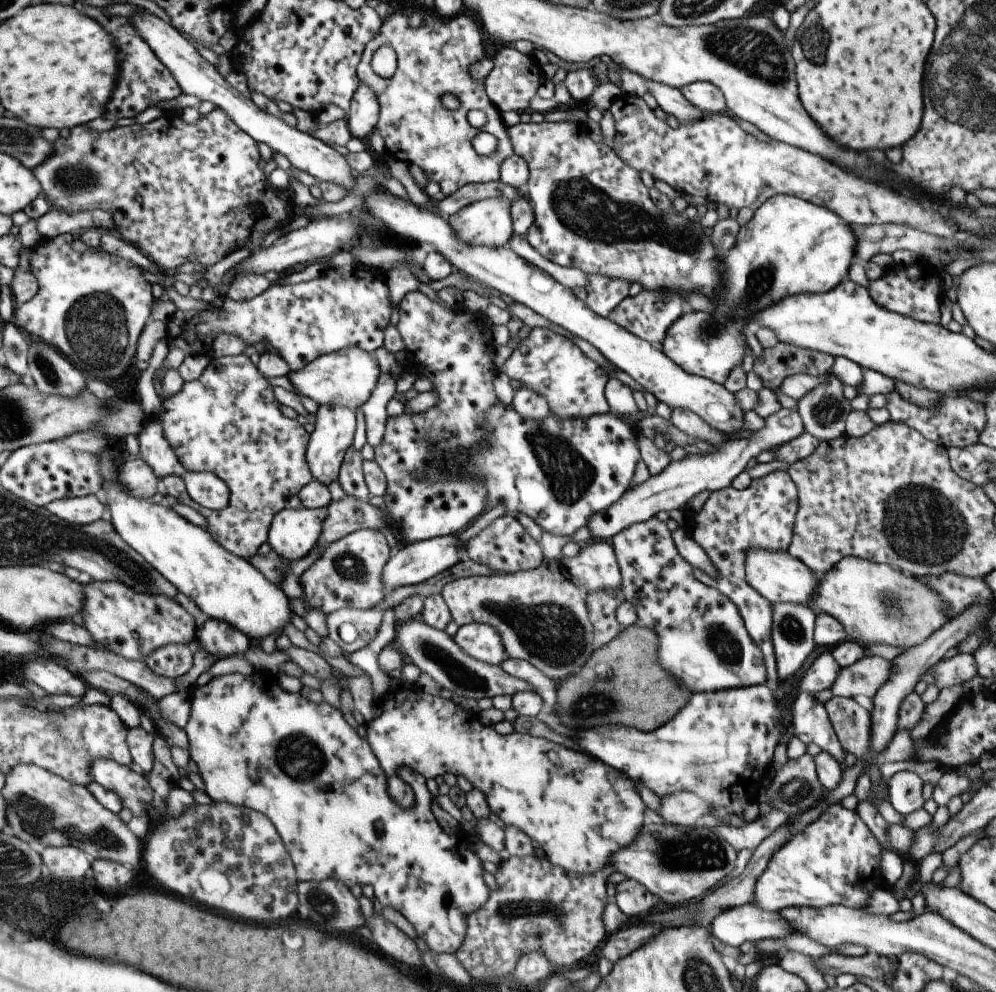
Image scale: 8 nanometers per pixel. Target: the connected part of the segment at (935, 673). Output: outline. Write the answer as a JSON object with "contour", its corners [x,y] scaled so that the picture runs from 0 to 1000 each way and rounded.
{"contour":[[[963,658],[957,663],[943,666],[927,680],[925,685],[945,696],[959,690],[966,691],[982,679],[978,661],[971,658]]]}

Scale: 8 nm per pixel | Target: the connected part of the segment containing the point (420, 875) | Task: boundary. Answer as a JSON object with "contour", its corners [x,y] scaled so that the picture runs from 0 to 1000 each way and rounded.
{"contour":[[[231,679],[227,681],[217,681],[209,690],[203,693],[196,693],[192,698],[192,718],[189,729],[186,733],[186,738],[188,739],[188,746],[189,746],[189,755],[191,757],[192,765],[199,771],[199,775],[201,775],[201,782],[205,787],[207,792],[206,798],[209,802],[211,802],[212,806],[215,809],[218,808],[233,808],[233,810],[237,810],[243,814],[247,814],[252,817],[257,817],[259,820],[265,821],[273,832],[279,837],[279,841],[283,843],[283,847],[285,847],[285,851],[287,851],[287,856],[289,857],[289,861],[291,861],[293,870],[296,874],[298,888],[327,888],[328,886],[336,886],[340,889],[346,891],[347,894],[352,894],[355,891],[360,891],[361,894],[364,892],[371,892],[376,896],[376,904],[382,908],[384,914],[393,914],[395,917],[398,917],[401,921],[404,921],[404,924],[407,924],[412,932],[416,935],[418,943],[432,955],[431,958],[434,958],[438,961],[458,961],[464,950],[466,949],[468,940],[469,940],[469,925],[473,920],[476,920],[478,917],[484,915],[484,913],[488,912],[488,909],[491,907],[493,903],[493,897],[486,889],[486,875],[485,869],[469,854],[469,851],[464,848],[462,845],[462,841],[450,842],[443,834],[442,831],[438,828],[438,825],[435,823],[433,819],[433,808],[434,808],[434,801],[430,797],[429,794],[429,786],[426,785],[422,780],[418,778],[412,777],[411,775],[406,775],[403,777],[403,784],[413,793],[413,796],[416,800],[416,811],[413,815],[405,815],[404,813],[398,811],[397,807],[392,803],[391,795],[389,794],[389,783],[387,782],[387,777],[383,774],[383,771],[380,769],[380,766],[376,763],[373,756],[371,755],[370,749],[368,748],[368,744],[363,744],[361,740],[359,740],[358,736],[353,734],[347,726],[344,724],[344,719],[341,715],[328,710],[325,706],[319,709],[313,709],[311,706],[307,706],[304,704],[301,699],[289,699],[284,695],[277,692],[276,688],[267,688],[262,680],[257,681],[250,681],[246,682],[243,679]]]}

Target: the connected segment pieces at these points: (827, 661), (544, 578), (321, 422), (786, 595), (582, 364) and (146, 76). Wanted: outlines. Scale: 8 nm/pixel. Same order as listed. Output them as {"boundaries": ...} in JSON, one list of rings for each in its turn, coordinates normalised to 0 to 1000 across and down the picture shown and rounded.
{"boundaries":[[[[827,658],[803,683],[803,698],[819,701],[820,698],[833,695],[841,682],[844,672],[839,668],[834,658]]],[[[545,534],[541,543],[545,565],[539,573],[463,582],[450,587],[442,597],[460,632],[471,628],[496,631],[503,640],[510,663],[532,667],[558,689],[581,679],[598,655],[588,603],[573,587],[562,566],[564,552],[572,544],[572,541]]],[[[339,407],[320,409],[316,417],[317,427],[308,449],[306,462],[314,483],[329,490],[339,483],[347,456],[353,451],[357,435],[357,419],[351,411]]],[[[752,553],[748,559],[748,585],[750,589],[773,608],[809,609],[814,602],[820,586],[813,574],[790,555]]],[[[534,331],[532,337],[522,343],[520,351],[514,355],[502,373],[513,383],[520,383],[525,391],[544,399],[550,407],[551,415],[560,422],[588,422],[614,415],[607,401],[607,388],[612,383],[609,375],[590,362],[574,344],[550,331]]],[[[84,6],[81,11],[85,16],[95,19],[115,40],[121,71],[119,81],[111,101],[107,104],[103,119],[118,122],[121,119],[136,119],[139,115],[155,108],[158,103],[173,101],[183,92],[169,69],[161,63],[158,55],[142,40],[134,23],[124,16],[106,15],[101,8]]]]}

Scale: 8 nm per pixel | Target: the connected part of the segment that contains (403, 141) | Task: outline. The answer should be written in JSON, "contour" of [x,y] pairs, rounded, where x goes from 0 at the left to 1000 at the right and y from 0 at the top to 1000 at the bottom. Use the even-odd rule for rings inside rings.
{"contour":[[[468,10],[450,19],[441,17],[438,12],[425,12],[424,16],[424,24],[413,28],[409,14],[395,13],[369,42],[358,66],[360,81],[371,87],[380,99],[382,114],[377,129],[388,144],[387,153],[410,167],[420,167],[430,183],[440,184],[443,198],[455,196],[471,184],[500,182],[503,164],[517,152],[503,114],[488,96],[487,87],[472,77],[471,70],[488,58],[484,26],[477,14]],[[388,44],[392,44],[399,55],[397,75],[390,80],[378,77],[371,66],[374,53]],[[447,95],[460,100],[460,111],[450,111],[444,105]],[[476,110],[486,112],[490,118],[482,130],[472,127],[469,121],[470,113]],[[484,131],[499,140],[499,155],[481,157],[473,150],[472,141]]]}

